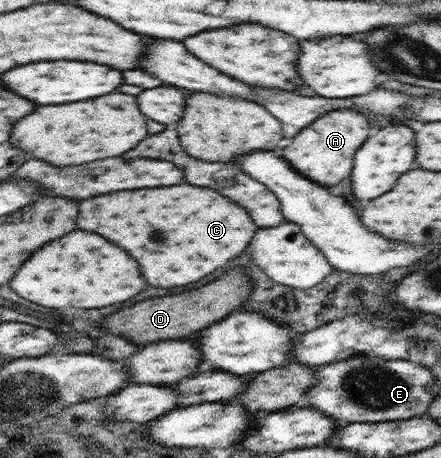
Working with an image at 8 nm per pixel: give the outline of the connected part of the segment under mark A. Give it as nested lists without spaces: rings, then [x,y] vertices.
[[[352,109],[330,111],[302,129],[294,141],[280,155],[295,167],[297,172],[312,182],[337,190],[343,179],[351,175],[356,150],[367,140],[370,123],[364,113]]]

